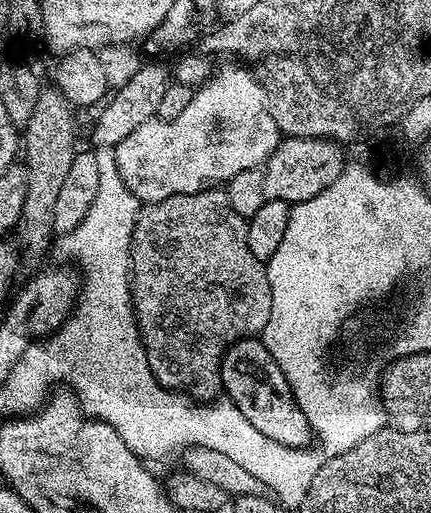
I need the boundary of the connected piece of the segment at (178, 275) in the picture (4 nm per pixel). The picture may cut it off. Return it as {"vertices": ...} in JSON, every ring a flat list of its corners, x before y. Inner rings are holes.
{"vertices":[[215,186,203,192,187,196,164,198,155,204,142,204,138,209,138,217,132,230,130,243,130,293,134,296,134,317,138,323,138,332,142,336,142,345,148,354,148,366,160,386,169,392,181,392,195,402,214,402,222,392,222,359,224,354,238,340,261,337,268,326,268,318,272,318,272,290,268,282,268,274,263,261,248,250,247,217,236,214,228,202,225,191]]}

